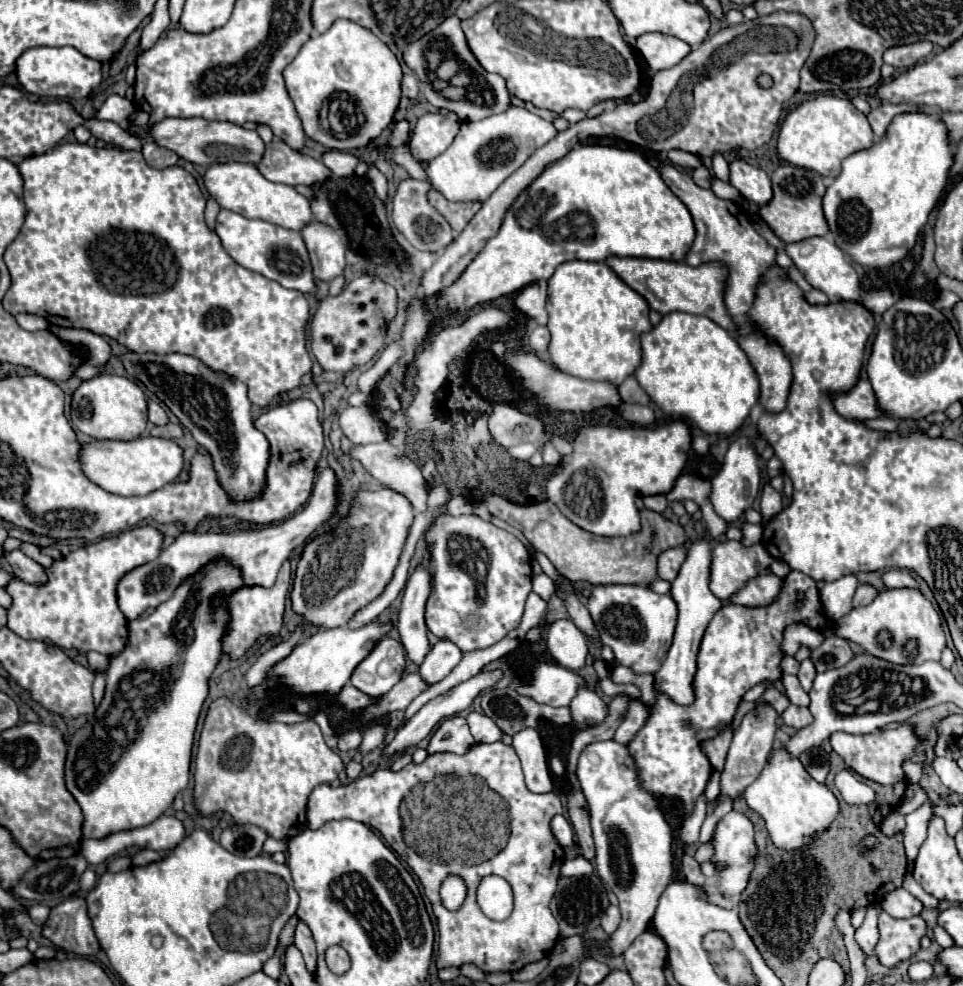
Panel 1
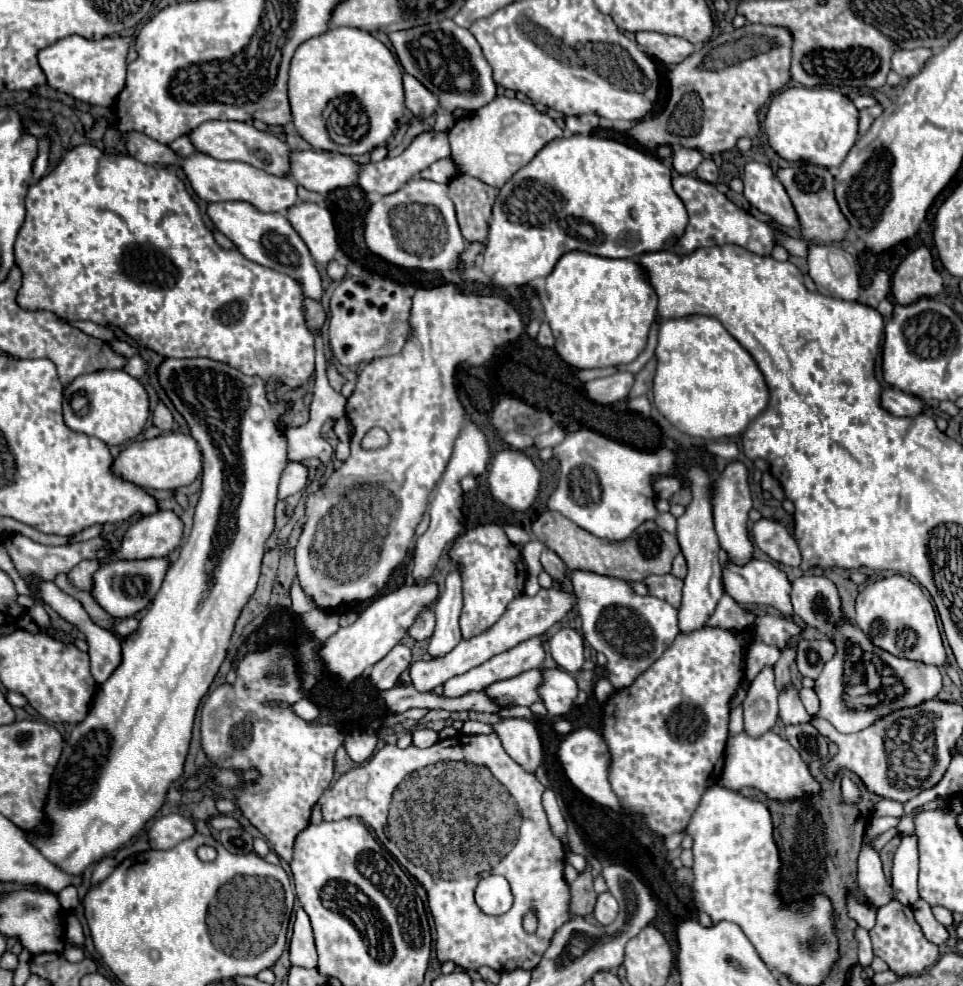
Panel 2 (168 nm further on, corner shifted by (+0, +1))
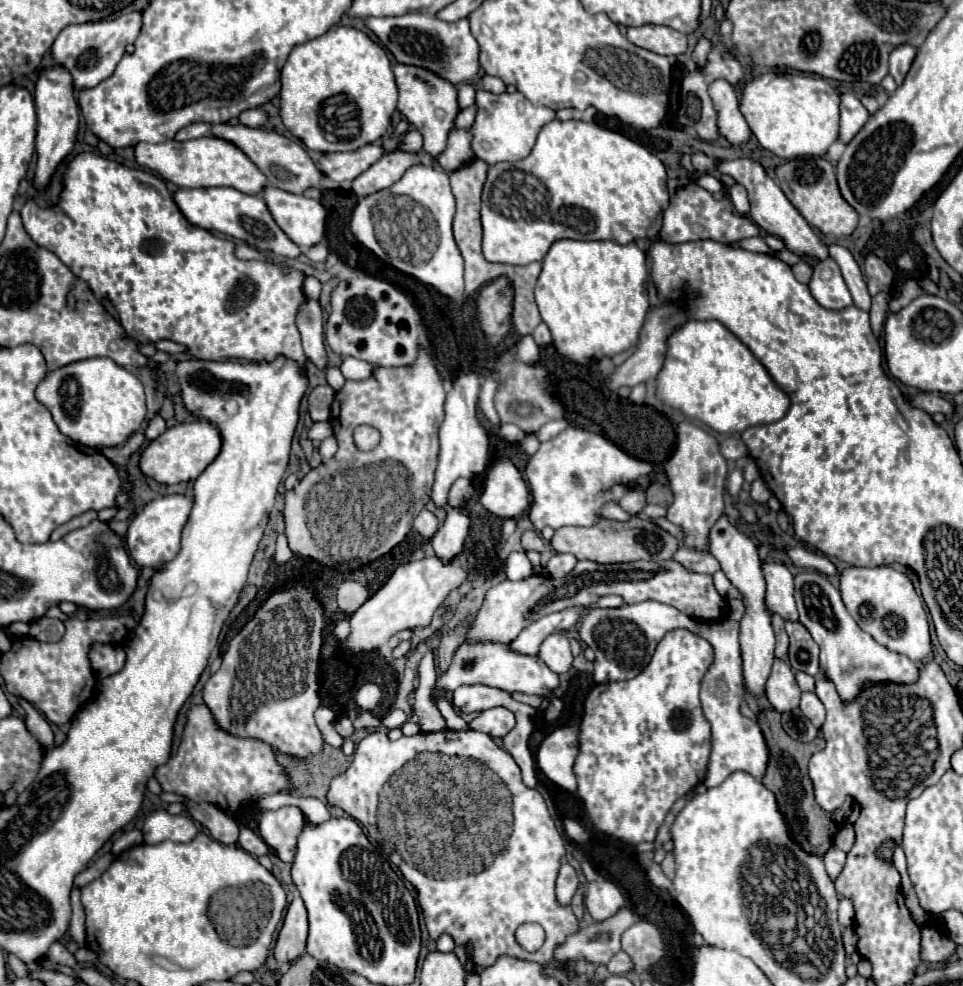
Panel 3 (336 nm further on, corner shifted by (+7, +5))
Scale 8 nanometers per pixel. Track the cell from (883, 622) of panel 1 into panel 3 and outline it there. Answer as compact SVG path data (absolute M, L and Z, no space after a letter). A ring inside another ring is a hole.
M891 566L845 568L839 574L839 592L853 620L875 638L881 646L921 664L931 654L931 636L923 600L917 596L913 582Z

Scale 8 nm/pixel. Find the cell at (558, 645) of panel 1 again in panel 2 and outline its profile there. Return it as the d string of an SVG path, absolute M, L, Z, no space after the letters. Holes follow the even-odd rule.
M560 628L550 640L550 654L566 672L578 672L584 664L584 638L574 628Z

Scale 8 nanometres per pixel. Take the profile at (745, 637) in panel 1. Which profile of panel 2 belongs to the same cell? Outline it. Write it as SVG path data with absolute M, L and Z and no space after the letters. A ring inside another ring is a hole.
M704 626L692 634L678 634L674 644L636 682L618 690L604 708L602 736L610 746L610 784L622 806L642 814L650 830L660 836L686 830L706 788L714 786L722 774L724 748L728 738L730 702L746 672L746 652L752 644L752 630L724 630Z

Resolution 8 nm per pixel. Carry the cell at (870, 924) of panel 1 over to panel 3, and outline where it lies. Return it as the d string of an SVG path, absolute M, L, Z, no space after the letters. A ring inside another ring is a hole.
M831 846L831 850L827 850L827 854L823 856L825 860L825 868L827 868L827 874L831 876L831 880L835 880L841 872L841 868L845 866L845 852L839 850L837 846Z

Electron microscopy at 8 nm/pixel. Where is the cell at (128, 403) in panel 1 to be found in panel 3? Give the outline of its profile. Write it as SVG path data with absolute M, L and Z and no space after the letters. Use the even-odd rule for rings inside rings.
M87 358L61 366L59 370L47 372L35 390L37 400L51 412L59 430L77 444L101 450L107 446L121 446L135 434L145 420L145 392L139 378L127 372L123 366L117 366L111 358Z

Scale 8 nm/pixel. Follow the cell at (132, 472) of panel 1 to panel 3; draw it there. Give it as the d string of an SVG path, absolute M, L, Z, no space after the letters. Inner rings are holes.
M207 420L175 424L145 448L141 456L141 470L145 476L155 478L161 484L189 482L195 480L217 458L219 450L221 450L221 434L215 424Z

